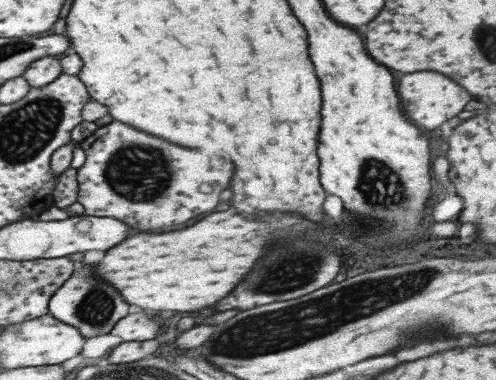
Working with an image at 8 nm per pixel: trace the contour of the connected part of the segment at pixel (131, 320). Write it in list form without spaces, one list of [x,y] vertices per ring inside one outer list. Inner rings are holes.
[[[137,312],[137,314],[127,314],[125,318],[121,318],[113,326],[111,334],[119,336],[123,342],[145,342],[157,336],[161,324],[163,324],[161,316],[149,316],[149,314]]]

